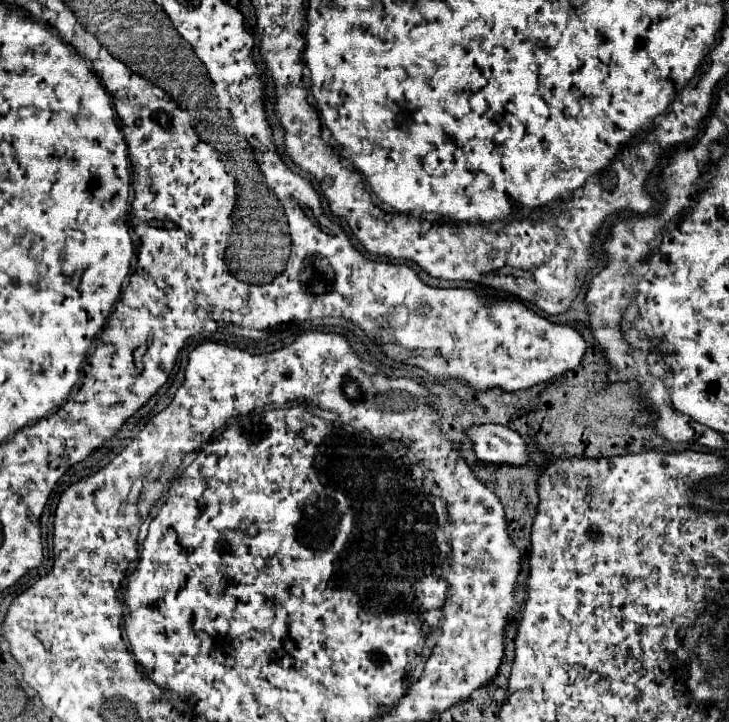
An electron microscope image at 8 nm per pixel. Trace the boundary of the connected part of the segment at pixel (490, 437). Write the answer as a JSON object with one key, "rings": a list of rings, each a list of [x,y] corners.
{"rings":[[[474,425],[464,429],[472,443],[472,451],[484,463],[522,465],[528,461],[528,449],[522,437],[502,425]]]}

